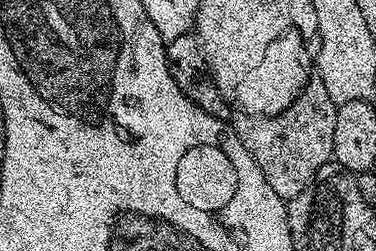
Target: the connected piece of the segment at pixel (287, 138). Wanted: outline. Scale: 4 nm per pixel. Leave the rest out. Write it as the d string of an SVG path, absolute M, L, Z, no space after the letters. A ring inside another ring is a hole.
M309 76L304 84L303 93L299 93L282 111L273 117L252 117L249 113L237 112L230 124L236 130L238 139L246 151L258 163L258 171L266 175L266 183L274 187L274 191L285 203L293 201L318 175L322 166L333 160L334 123L338 106L326 91L322 79Z

